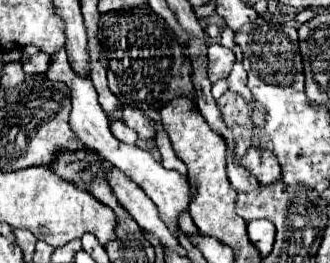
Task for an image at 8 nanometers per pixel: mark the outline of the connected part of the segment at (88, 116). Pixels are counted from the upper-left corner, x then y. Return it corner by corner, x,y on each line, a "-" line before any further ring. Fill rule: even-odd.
58,50
56,54
50,56
50,66
46,70
46,78
48,80
58,80
64,82
70,88
70,100
72,100
72,112
70,112
70,128
72,132
80,138
80,142
98,152
100,156
106,156
106,160
110,160
118,170
122,170
134,184
138,184
146,196
158,206
162,220
168,224
168,228
174,232
174,236
178,236
178,216
180,212
188,210
188,204
194,198
194,188
190,186
190,180
182,174
178,174
176,170
166,170
162,164
158,164
150,152
140,150
138,146
128,146
124,142
120,142
118,138
112,136
110,132
110,120
106,118
106,112
100,108
98,104
98,96
94,92
92,80
88,76
80,76
76,74
66,58
66,50

